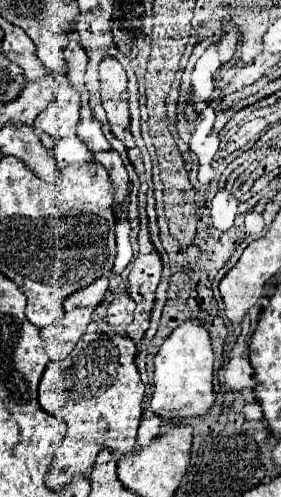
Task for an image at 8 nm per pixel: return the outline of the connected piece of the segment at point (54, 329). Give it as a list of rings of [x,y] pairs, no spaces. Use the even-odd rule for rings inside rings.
[[[90,308],[72,310],[66,312],[52,326],[40,330],[50,360],[64,360],[72,352],[76,342],[84,336],[86,326],[90,324],[90,314],[92,314]]]

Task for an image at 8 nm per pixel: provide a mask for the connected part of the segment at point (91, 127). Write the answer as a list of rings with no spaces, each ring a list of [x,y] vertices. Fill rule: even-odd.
[[[82,118],[78,122],[78,136],[88,146],[90,152],[108,152],[110,144],[102,134],[100,122],[96,118]]]

